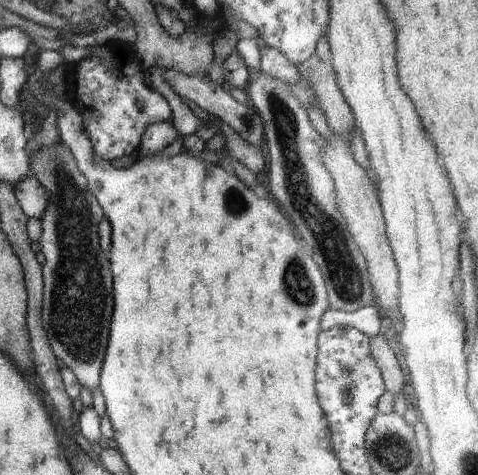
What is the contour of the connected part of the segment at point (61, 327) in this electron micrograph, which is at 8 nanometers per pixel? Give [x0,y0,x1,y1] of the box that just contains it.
[25,141,112,394]

